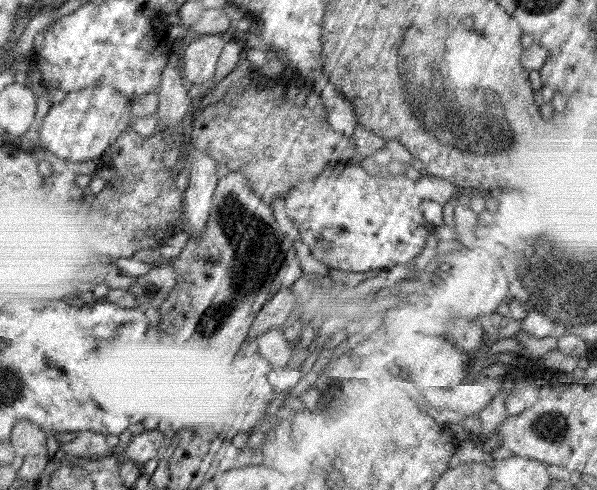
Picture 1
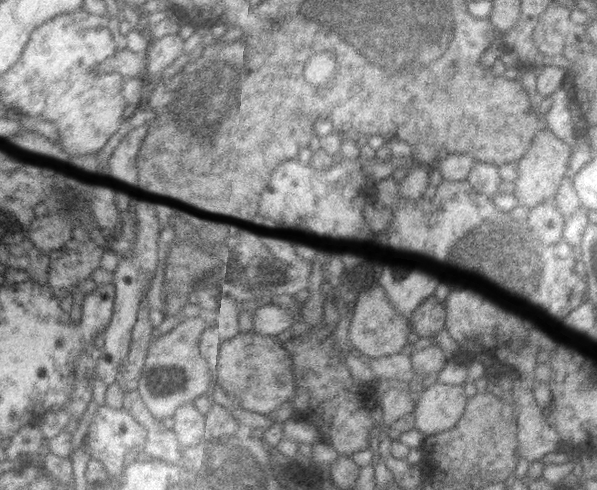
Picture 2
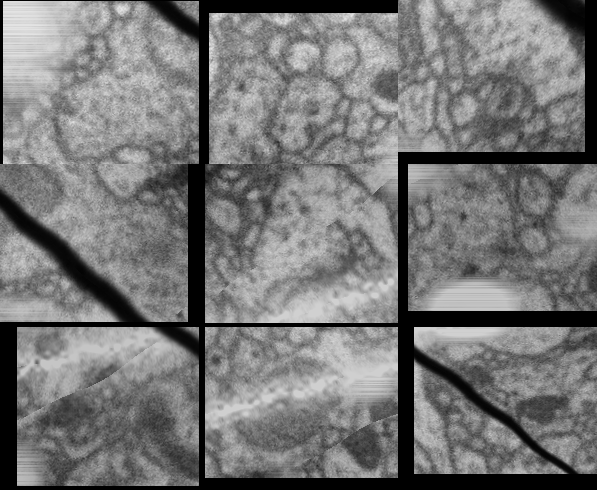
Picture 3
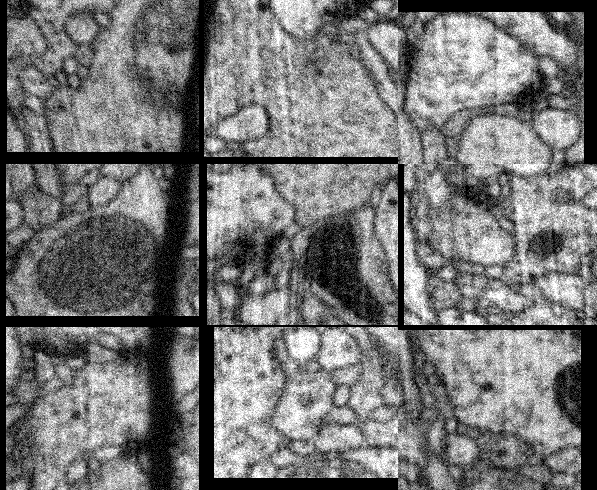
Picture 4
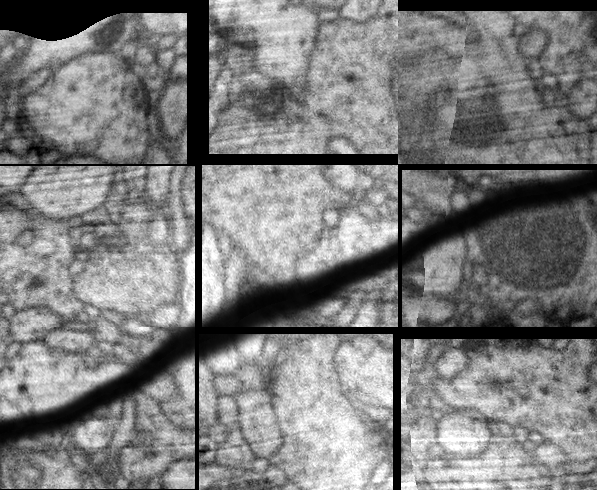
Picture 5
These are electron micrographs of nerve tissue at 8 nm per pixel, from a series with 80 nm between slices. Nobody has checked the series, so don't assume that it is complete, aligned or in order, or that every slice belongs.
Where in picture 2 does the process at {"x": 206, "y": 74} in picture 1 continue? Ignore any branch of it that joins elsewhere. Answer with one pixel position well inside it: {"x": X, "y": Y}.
{"x": 161, "y": 54}

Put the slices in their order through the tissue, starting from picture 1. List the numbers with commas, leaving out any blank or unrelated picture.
1, 5, 4, 3, 2

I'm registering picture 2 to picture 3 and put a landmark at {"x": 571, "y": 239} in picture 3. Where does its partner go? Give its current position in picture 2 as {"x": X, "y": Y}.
{"x": 392, "y": 354}

